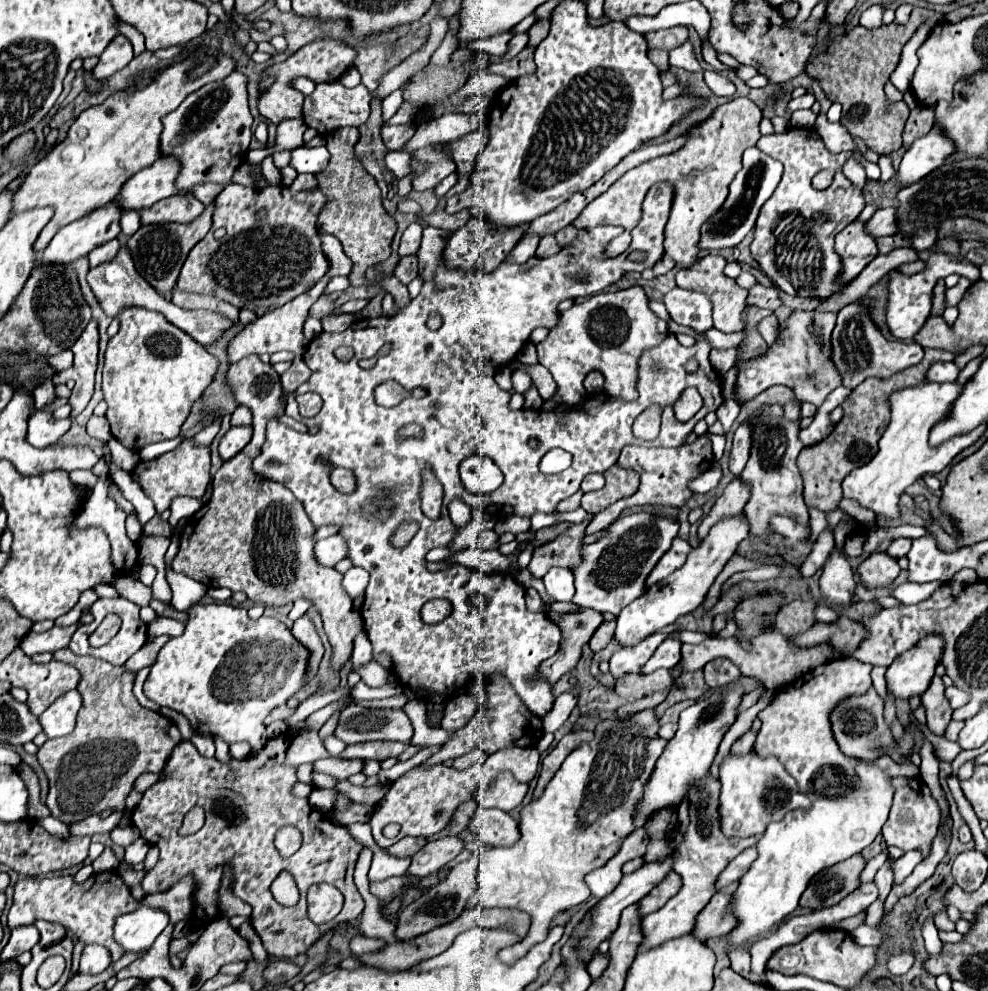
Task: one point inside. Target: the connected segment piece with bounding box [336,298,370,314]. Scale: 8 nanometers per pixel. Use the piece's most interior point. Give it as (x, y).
(353, 306)

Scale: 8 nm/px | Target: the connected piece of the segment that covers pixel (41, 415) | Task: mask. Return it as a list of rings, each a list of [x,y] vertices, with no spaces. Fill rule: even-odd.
[[[30,404],[30,418],[28,418],[26,440],[34,448],[46,448],[46,446],[54,444],[68,428],[70,428],[70,418],[54,420],[52,414],[36,408],[36,404]]]

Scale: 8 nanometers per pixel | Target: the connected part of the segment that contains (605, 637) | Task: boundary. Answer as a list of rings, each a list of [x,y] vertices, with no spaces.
[[[610,620],[610,622],[602,622],[600,626],[598,626],[598,630],[594,632],[594,636],[590,638],[590,642],[588,642],[588,646],[592,648],[592,652],[600,652],[602,648],[606,648],[608,644],[610,644],[610,640],[612,640],[612,636],[614,636],[614,628],[616,628],[616,620]]]

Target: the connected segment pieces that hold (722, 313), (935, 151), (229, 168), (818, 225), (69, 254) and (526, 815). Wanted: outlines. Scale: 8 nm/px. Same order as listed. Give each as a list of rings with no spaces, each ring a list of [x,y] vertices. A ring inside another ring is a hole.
[[[706,254],[702,260],[698,260],[694,266],[690,268],[682,268],[676,272],[676,284],[684,290],[696,290],[704,296],[710,298],[710,302],[714,304],[714,328],[722,330],[722,332],[738,332],[744,328],[742,320],[740,320],[740,312],[746,306],[746,296],[748,290],[742,288],[734,278],[724,274],[728,260],[720,254]]]
[[[938,126],[932,128],[930,134],[918,138],[904,154],[900,168],[896,172],[896,180],[902,186],[908,186],[922,176],[930,174],[934,168],[944,164],[944,160],[954,152],[950,140],[942,134]]]
[[[240,72],[228,74],[220,82],[210,82],[186,96],[186,100],[162,118],[164,130],[160,134],[160,156],[174,156],[180,162],[176,178],[178,194],[192,194],[192,188],[208,182],[230,184],[236,168],[246,162],[250,144],[252,114],[248,110],[246,76]]]
[[[790,128],[782,134],[774,132],[762,136],[756,146],[764,154],[780,160],[784,164],[784,174],[774,194],[760,208],[756,236],[750,246],[752,256],[782,292],[802,298],[832,296],[840,290],[834,288],[834,276],[840,270],[840,260],[832,248],[834,236],[854,222],[866,204],[862,190],[854,188],[842,174],[842,166],[852,152],[828,152],[814,128]],[[824,168],[834,170],[832,184],[826,190],[816,190],[812,178]]]
[[[110,202],[110,206],[102,206],[96,212],[92,212],[90,216],[84,216],[78,222],[72,222],[68,226],[64,226],[62,230],[58,230],[58,234],[52,238],[52,242],[46,246],[46,250],[42,250],[38,254],[38,258],[34,260],[34,268],[40,266],[48,266],[48,264],[70,264],[82,256],[88,256],[94,248],[106,244],[108,240],[116,238],[120,234],[120,216],[122,212],[114,206],[114,202]]]
[[[642,710],[628,718],[612,718],[604,720],[596,726],[594,742],[582,744],[576,748],[560,766],[560,770],[554,774],[554,778],[548,782],[544,796],[536,802],[530,802],[520,812],[520,840],[514,846],[508,848],[488,848],[480,856],[478,864],[478,888],[470,896],[466,910],[476,908],[478,904],[488,908],[516,908],[530,914],[530,930],[528,934],[516,942],[514,946],[508,946],[500,950],[500,960],[506,964],[514,964],[522,956],[528,954],[532,946],[542,942],[548,936],[550,922],[556,914],[572,908],[574,904],[584,902],[590,896],[588,886],[584,884],[584,876],[600,866],[604,866],[620,848],[622,838],[626,838],[634,826],[632,826],[632,810],[634,800],[642,796],[642,784],[646,782],[646,776],[654,770],[654,764],[658,756],[662,754],[662,748],[666,746],[666,740],[658,738],[658,720],[654,718],[652,710]]]

